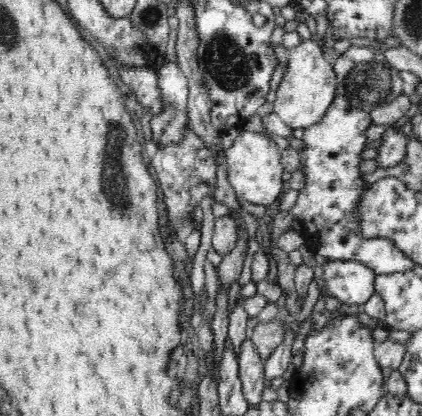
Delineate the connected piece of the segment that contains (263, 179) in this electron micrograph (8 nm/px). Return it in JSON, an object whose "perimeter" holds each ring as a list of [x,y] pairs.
{"perimeter":[[[240,129],[235,136],[230,148],[224,150],[227,163],[228,180],[238,197],[252,202],[252,204],[263,204],[268,206],[276,202],[276,198],[281,197],[282,179],[284,166],[282,166],[282,154],[280,148],[274,140],[270,140],[264,133],[256,133]]]}

